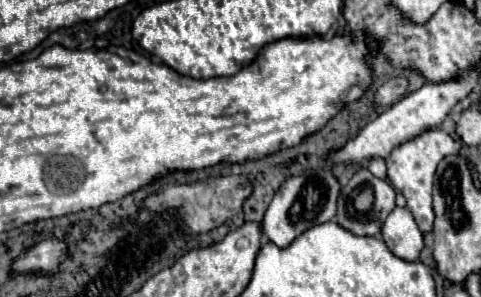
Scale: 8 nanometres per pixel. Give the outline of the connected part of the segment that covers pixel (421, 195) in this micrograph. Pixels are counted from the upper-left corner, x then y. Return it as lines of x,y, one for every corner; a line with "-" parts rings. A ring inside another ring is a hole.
430,130
430,132
424,132
418,138
406,142
406,144
398,146
386,158
388,180
406,198
406,208
414,214
416,224
420,226
422,232
432,232
432,226
434,226
434,220
436,220
436,214
434,214
434,208
432,208
432,178
434,178
436,166
440,164
440,160
444,156
452,156
452,154
462,154
460,142
450,138
444,130

